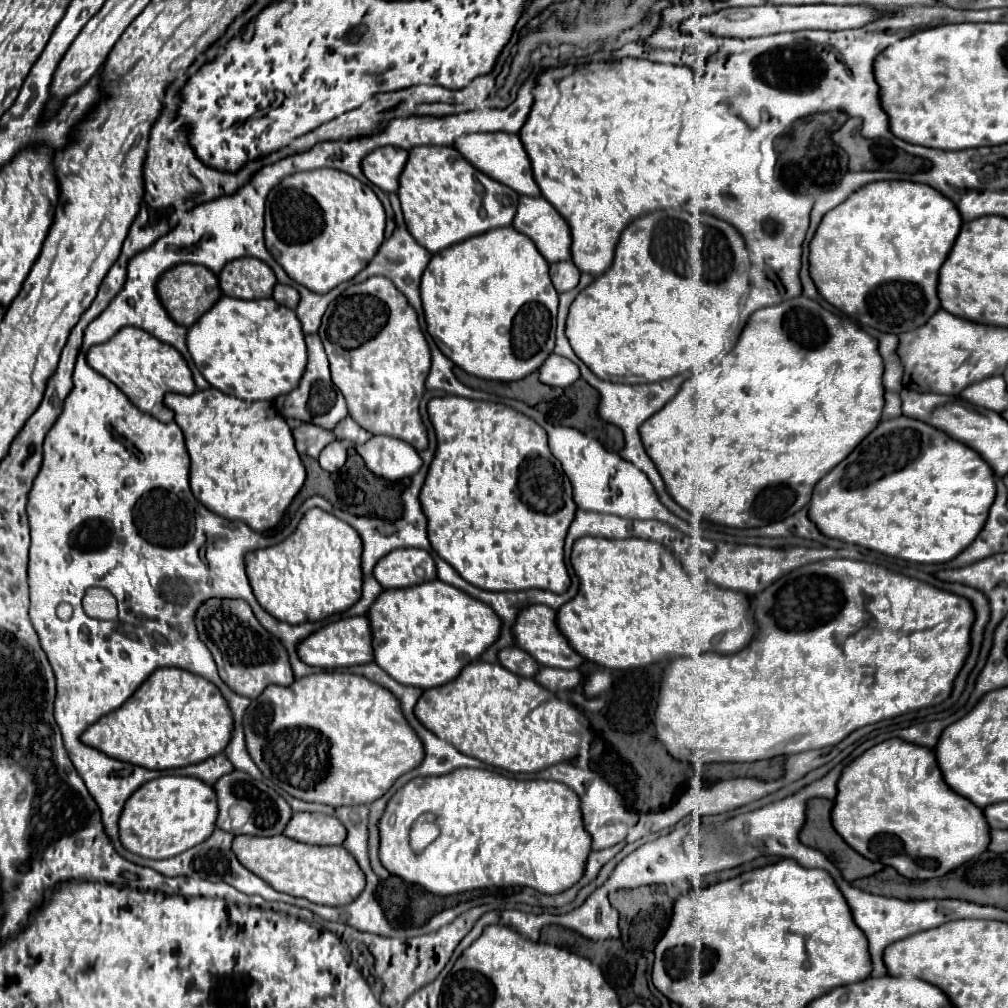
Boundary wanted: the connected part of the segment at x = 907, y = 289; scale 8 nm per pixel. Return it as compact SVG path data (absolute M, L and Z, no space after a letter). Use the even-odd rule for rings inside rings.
M880 180L858 188L848 200L832 208L820 222L810 242L810 276L826 302L844 314L858 318L860 324L880 332L904 334L926 324L940 308L938 302L938 272L946 260L962 218L954 210L954 202L928 184L906 180Z

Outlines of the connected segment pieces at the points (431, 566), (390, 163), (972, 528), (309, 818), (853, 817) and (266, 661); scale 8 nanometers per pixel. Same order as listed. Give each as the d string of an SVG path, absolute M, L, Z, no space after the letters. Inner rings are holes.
M398 548L376 564L374 576L384 588L408 588L432 582L436 578L436 564L426 550Z
M384 146L374 152L370 152L362 160L364 176L378 186L384 192L396 192L398 190L398 178L406 166L408 152L394 146Z
M902 414L898 418L882 420L846 460L814 486L808 514L822 534L828 534L830 538L908 562L942 564L974 542L988 518L994 494L994 472L972 448L950 438L944 430Z
M296 812L284 834L306 844L344 844L348 830L336 816Z
M900 738L872 746L844 768L832 824L864 858L892 866L914 880L942 878L974 854L986 852L990 844L982 808L946 786L934 750Z
M208 598L198 606L194 624L200 640L214 656L222 680L240 696L258 698L270 684L290 686L294 682L286 648L256 620L248 602L240 598Z

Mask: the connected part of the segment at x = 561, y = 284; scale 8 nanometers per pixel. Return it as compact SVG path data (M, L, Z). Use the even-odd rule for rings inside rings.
M570 260L556 262L556 264L550 264L550 278L558 292L568 292L568 290L576 288L576 284L580 280L580 270Z

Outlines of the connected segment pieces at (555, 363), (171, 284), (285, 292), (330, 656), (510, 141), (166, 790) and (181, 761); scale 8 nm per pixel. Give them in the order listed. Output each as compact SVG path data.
M550 354L550 358L546 358L546 362L540 366L540 380L548 386L566 388L574 384L578 378L580 378L578 366L558 354Z
M178 264L174 268L170 268L158 282L158 296L164 304L164 308L168 310L170 318L182 326L192 326L196 320L200 320L200 316L204 316L224 294L218 282L218 276L208 270L206 266L198 266L198 264Z
M276 284L274 286L274 300L282 306L288 306L288 308L296 308L298 302L300 302L300 294L296 288L292 286L286 286L286 284Z
M356 616L356 618L342 618L338 622L326 624L324 628L310 634L306 640L298 644L298 656L310 666L320 666L328 670L374 662L374 650L370 650L370 618Z
M494 132L494 134L468 134L464 138L460 138L454 148L478 170L482 170L486 176L510 186L512 190L516 190L518 194L526 194L526 196L540 196L538 184L534 182L534 174L532 174L532 166L530 166L530 158L526 154L526 150L522 148L522 142L518 138L518 134L506 134L506 132Z
M160 776L138 788L120 816L120 840L126 850L144 858L172 858L202 842L216 830L218 798L214 786L192 776Z
M158 668L122 708L94 722L82 734L82 742L122 762L168 770L198 764L224 752L232 730L230 706L210 680L182 668Z

